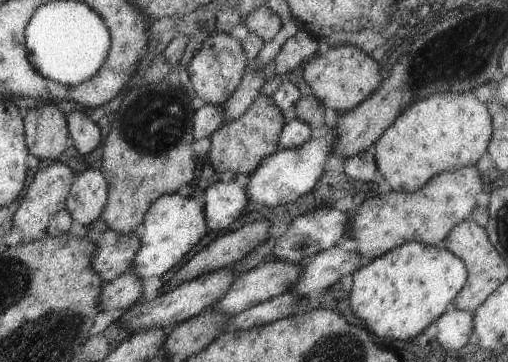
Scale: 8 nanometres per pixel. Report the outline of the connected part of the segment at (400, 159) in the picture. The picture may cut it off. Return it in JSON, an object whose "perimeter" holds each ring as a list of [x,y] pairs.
{"perimeter":[[[472,91],[437,92],[414,101],[406,107],[371,146],[379,178],[384,178],[392,190],[413,192],[427,183],[434,175],[473,166],[486,151],[490,140],[491,108],[479,101]]]}

